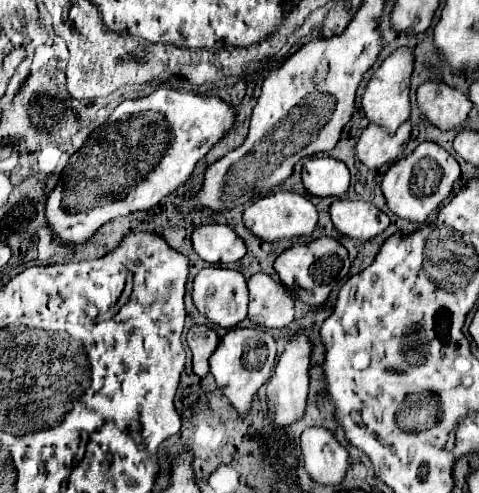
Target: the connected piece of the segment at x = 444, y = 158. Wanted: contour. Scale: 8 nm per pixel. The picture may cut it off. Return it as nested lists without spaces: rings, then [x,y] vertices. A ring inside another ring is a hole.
[[[422,141],[410,155],[392,163],[382,179],[382,191],[388,201],[390,213],[404,219],[414,219],[418,223],[426,221],[430,211],[438,209],[438,205],[452,193],[454,181],[460,177],[458,161],[438,143]]]

